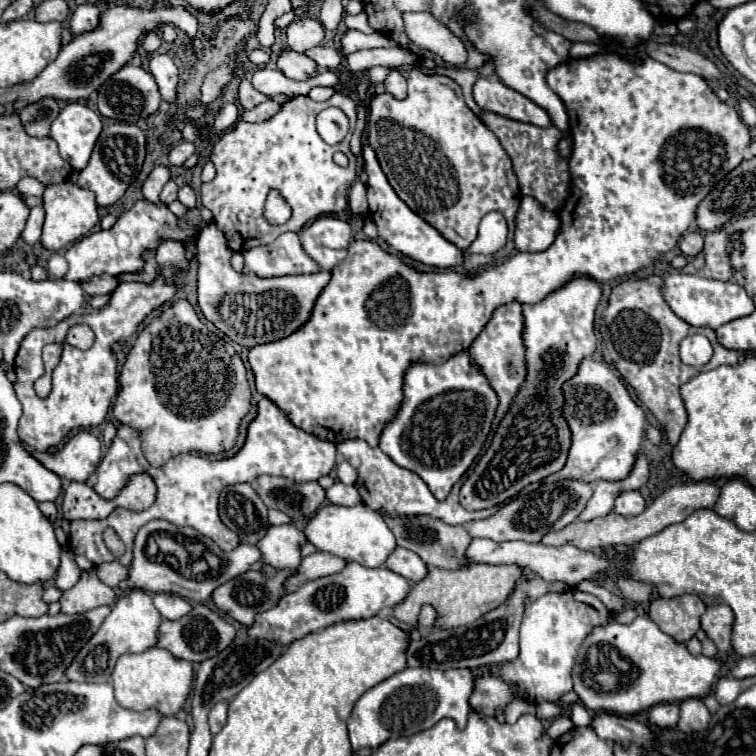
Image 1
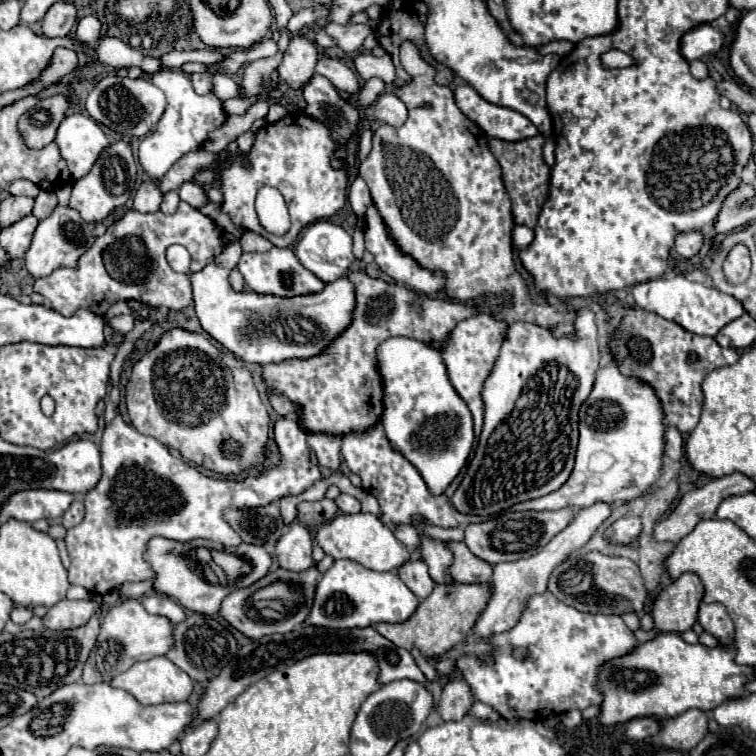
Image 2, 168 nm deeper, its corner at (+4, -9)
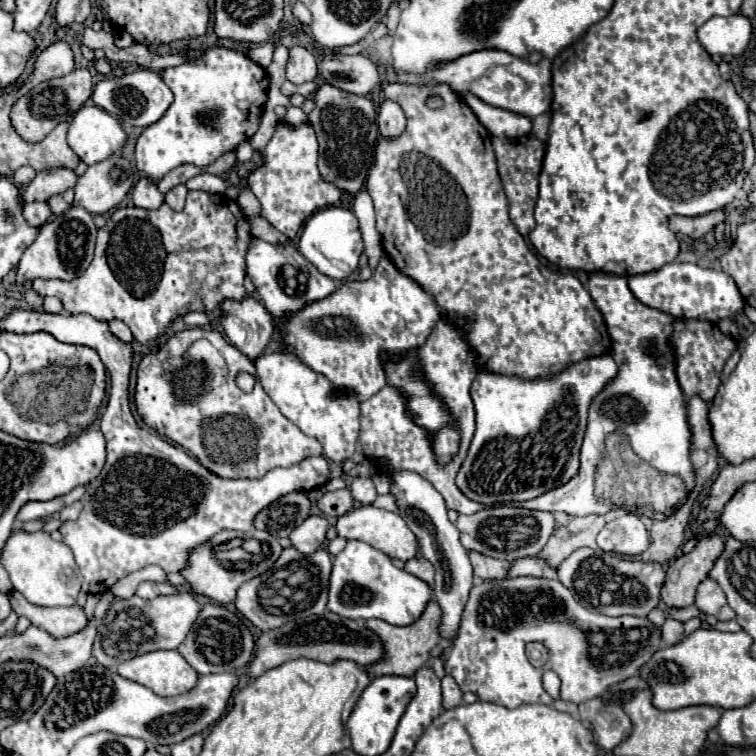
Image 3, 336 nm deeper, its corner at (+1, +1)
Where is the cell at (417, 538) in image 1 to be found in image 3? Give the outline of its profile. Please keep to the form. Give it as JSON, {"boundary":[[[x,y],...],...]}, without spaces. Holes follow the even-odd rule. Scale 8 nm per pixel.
{"boundary":[[[468,552],[474,574],[482,580],[496,580],[506,578],[506,572],[510,568],[508,560],[492,560],[490,556],[480,556],[480,552]]]}

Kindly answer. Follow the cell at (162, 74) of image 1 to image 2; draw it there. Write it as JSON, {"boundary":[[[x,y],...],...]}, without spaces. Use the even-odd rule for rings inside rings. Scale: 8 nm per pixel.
{"boundary":[[[163,68],[157,74],[153,74],[151,82],[161,88],[167,96],[167,108],[165,114],[161,116],[161,120],[155,126],[155,132],[147,134],[141,144],[139,144],[139,164],[143,166],[143,170],[155,180],[161,182],[161,178],[169,172],[169,168],[185,154],[189,152],[197,152],[201,150],[203,142],[209,138],[209,134],[217,128],[221,128],[227,120],[227,114],[223,110],[221,100],[215,94],[197,94],[193,90],[191,80],[179,72],[179,70],[169,70]]]}

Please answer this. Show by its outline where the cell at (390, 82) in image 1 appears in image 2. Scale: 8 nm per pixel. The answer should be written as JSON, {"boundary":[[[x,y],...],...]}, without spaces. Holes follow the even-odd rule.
{"boundary":[[[385,92],[375,102],[375,118],[381,124],[403,126],[407,118],[407,106],[399,98],[395,98],[391,92]]]}

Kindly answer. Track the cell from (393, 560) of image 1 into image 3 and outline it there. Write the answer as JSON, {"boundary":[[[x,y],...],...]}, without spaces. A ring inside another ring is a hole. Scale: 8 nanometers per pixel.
{"boundary":[[[412,558],[412,560],[406,562],[404,570],[410,572],[410,574],[414,574],[414,576],[418,576],[418,578],[424,580],[428,586],[432,586],[434,568],[432,568],[432,564],[430,564],[428,560],[424,560],[424,558]]]}

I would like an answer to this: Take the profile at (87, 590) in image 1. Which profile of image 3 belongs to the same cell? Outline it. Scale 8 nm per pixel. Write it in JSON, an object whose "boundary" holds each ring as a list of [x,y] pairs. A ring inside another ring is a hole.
{"boundary":[[[12,590],[8,596],[10,596],[12,610],[16,614],[24,614],[38,628],[44,628],[46,632],[52,632],[52,636],[70,636],[72,632],[82,630],[86,626],[86,622],[88,622],[84,608],[78,606],[78,604],[44,608],[44,606],[30,604],[16,590]]]}

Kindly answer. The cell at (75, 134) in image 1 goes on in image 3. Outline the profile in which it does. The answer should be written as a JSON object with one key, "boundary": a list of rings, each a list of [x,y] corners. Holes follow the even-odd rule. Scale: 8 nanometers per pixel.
{"boundary":[[[82,106],[68,126],[68,144],[88,166],[120,150],[126,138],[120,122],[98,106]]]}

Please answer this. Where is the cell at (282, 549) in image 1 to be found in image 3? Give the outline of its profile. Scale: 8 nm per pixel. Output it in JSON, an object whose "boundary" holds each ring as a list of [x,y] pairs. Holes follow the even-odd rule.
{"boundary":[[[316,514],[308,516],[300,526],[292,530],[290,534],[292,546],[302,554],[316,552],[326,540],[326,528],[328,528],[328,522],[322,516],[316,516]]]}

